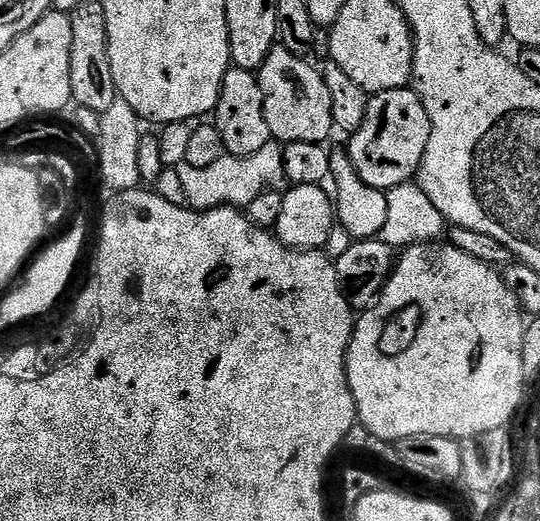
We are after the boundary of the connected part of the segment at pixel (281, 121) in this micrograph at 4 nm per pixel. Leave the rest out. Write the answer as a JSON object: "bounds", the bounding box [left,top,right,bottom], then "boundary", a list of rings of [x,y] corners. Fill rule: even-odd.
{"bounds":[258,45,334,145],"boundary":[[[283,45],[270,49],[266,61],[260,66],[258,78],[262,97],[266,125],[277,143],[287,145],[298,141],[327,144],[328,138],[334,135],[332,126],[332,106],[328,100],[328,90],[323,74],[308,64],[309,60],[302,55],[290,53]]]}

